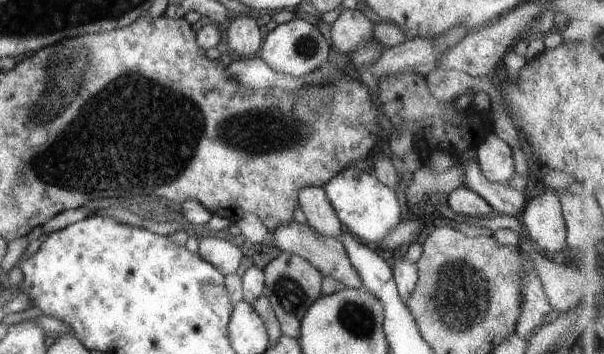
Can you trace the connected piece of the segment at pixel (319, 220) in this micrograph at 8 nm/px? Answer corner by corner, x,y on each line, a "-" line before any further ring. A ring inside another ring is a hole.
321,187
303,188
298,192
298,205
304,213
305,225
314,230
314,234
328,238
341,236
342,224

